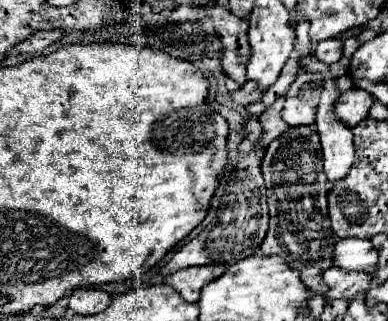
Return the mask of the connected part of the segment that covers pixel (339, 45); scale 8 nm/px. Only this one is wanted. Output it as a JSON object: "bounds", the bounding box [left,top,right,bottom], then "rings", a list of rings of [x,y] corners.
{"bounds":[316,38,344,64],"rings":[[[340,38],[322,40],[316,46],[316,56],[326,64],[334,64],[342,58],[342,50],[344,50],[344,40],[340,40]]]}

